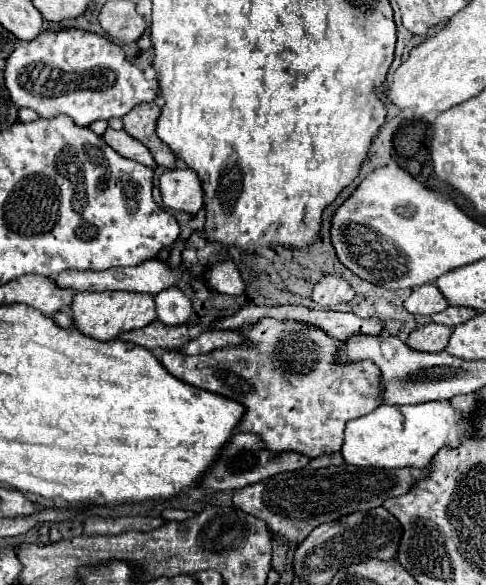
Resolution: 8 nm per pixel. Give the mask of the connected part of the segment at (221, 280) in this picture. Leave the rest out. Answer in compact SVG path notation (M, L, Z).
M230 260L220 262L218 266L214 266L212 272L208 272L206 282L208 282L210 288L214 288L214 290L218 290L222 294L238 296L238 294L244 292L244 282L240 278L240 272L234 266L234 262L230 262Z

